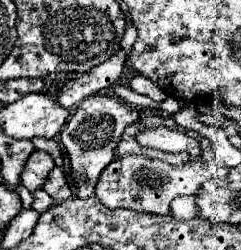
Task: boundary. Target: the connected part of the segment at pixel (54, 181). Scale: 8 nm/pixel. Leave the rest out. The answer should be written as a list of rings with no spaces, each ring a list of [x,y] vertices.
[[[58,166],[52,168],[52,172],[48,174],[46,184],[44,184],[42,188],[52,196],[52,200],[54,200],[56,204],[62,202],[62,200],[68,200],[68,198],[72,196],[72,188],[68,186],[68,182],[66,182],[66,178],[64,178],[64,172],[62,172],[62,168],[58,168]]]

